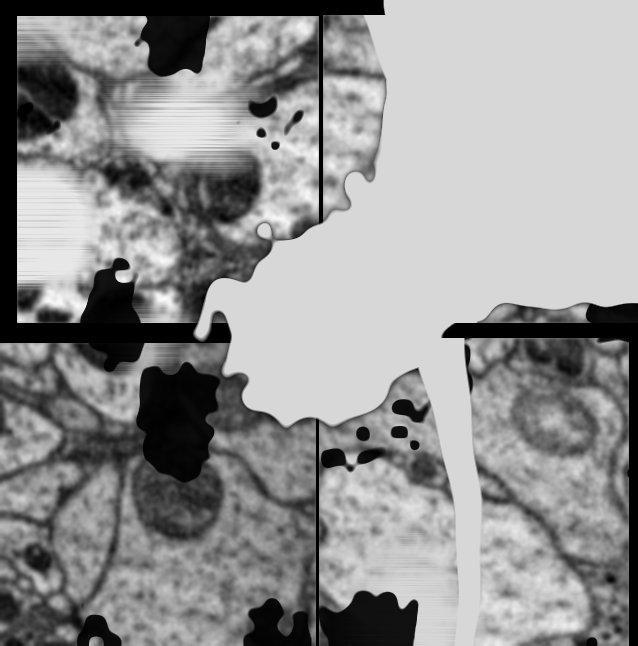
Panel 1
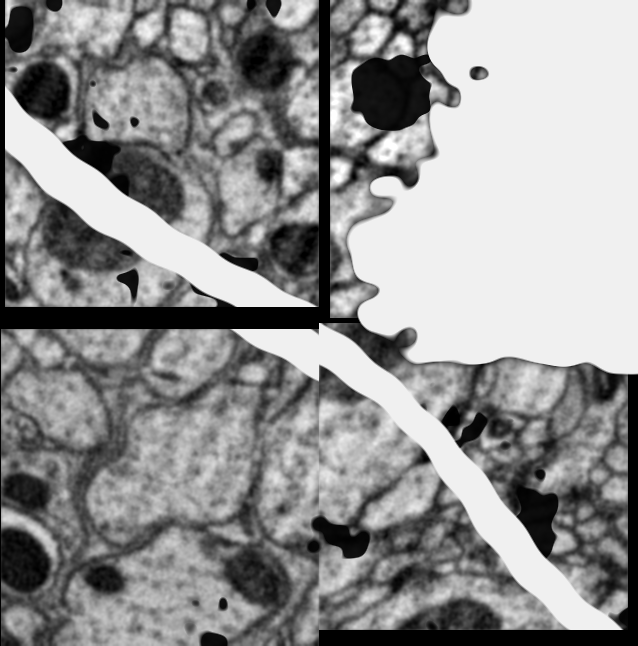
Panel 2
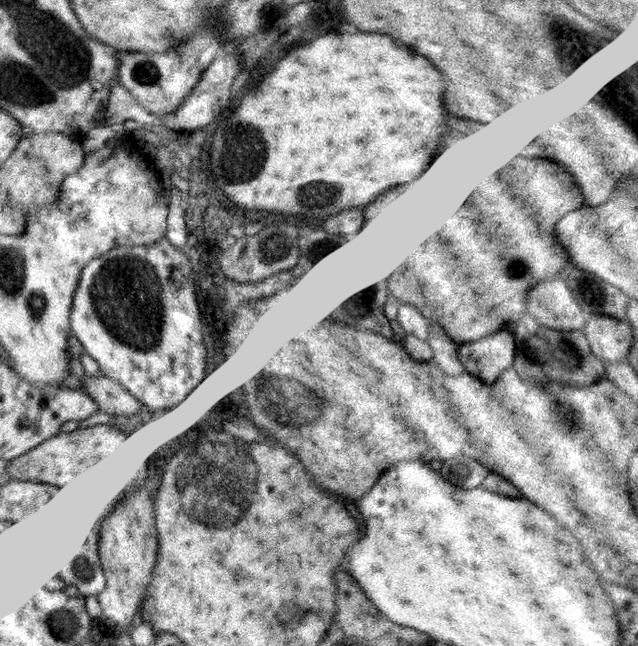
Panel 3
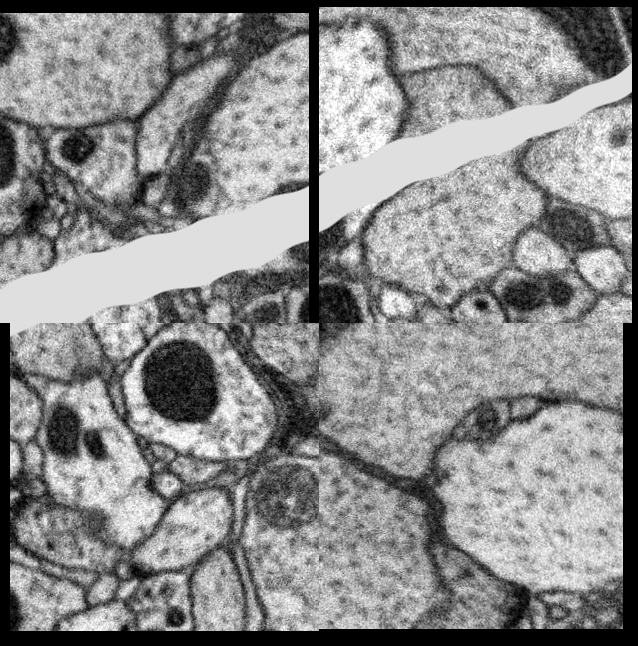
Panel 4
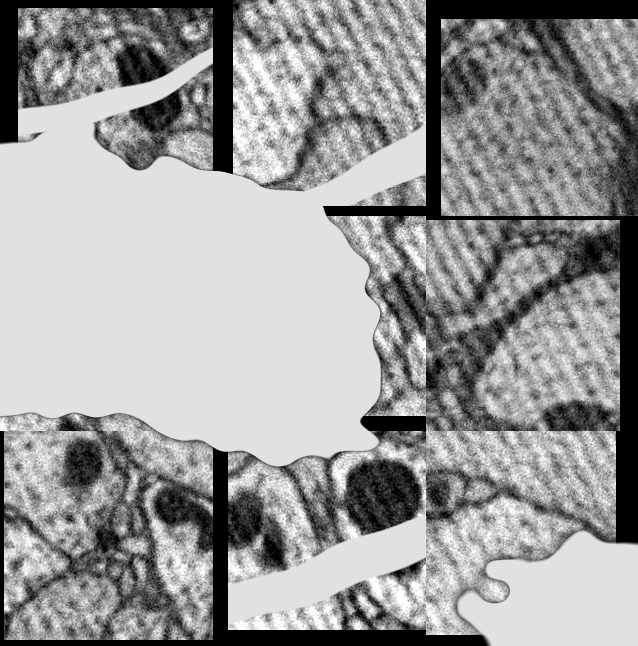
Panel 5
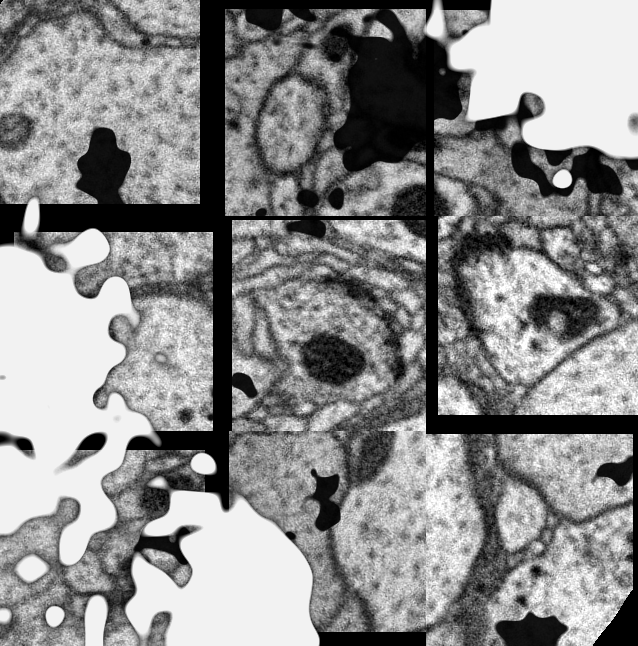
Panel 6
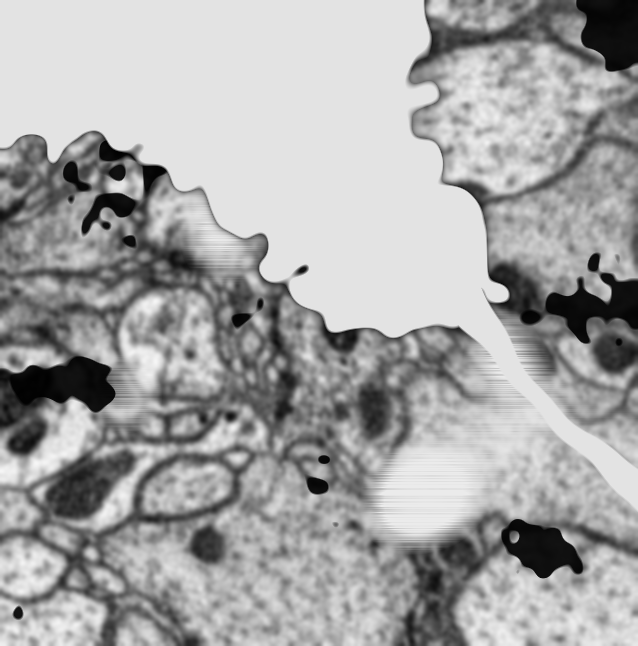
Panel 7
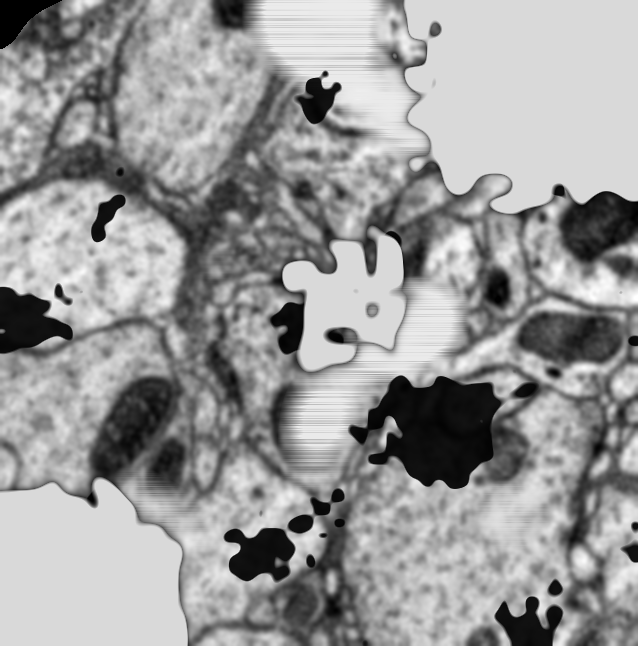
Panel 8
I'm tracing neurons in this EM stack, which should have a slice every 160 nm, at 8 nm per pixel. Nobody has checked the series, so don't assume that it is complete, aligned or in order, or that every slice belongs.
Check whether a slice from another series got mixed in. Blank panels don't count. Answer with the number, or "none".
2

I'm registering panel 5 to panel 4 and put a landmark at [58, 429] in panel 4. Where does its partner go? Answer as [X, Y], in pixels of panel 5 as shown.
[237, 484]

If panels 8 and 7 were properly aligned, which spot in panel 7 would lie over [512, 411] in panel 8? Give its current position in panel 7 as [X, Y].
[190, 516]

